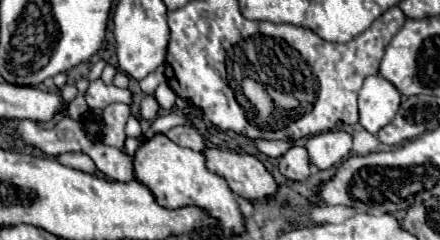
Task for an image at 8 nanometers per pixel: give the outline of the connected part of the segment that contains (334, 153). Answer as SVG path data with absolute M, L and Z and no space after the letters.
M329 130L307 138L305 150L309 152L309 162L319 170L329 170L351 154L353 138L343 130Z

